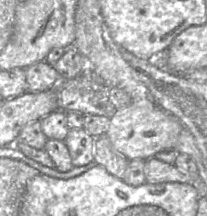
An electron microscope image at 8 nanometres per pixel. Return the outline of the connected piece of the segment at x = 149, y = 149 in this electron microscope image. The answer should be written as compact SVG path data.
M152 99L133 100L121 109L117 109L110 118L105 136L114 149L130 160L148 160L157 153L176 148L178 137L184 126L172 114L158 106Z

